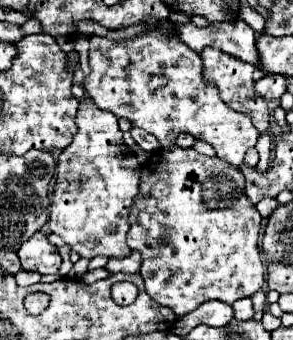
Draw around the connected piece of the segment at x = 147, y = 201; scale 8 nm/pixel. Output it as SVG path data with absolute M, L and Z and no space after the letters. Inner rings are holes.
M177 145L151 153L141 169L139 195L129 213L131 229L127 233L127 245L141 253L139 273L153 301L173 309L177 315L187 315L209 299L233 303L241 297L251 297L263 287L265 271L257 247L261 215L243 191L243 173L219 157L199 155L193 149L181 149Z

